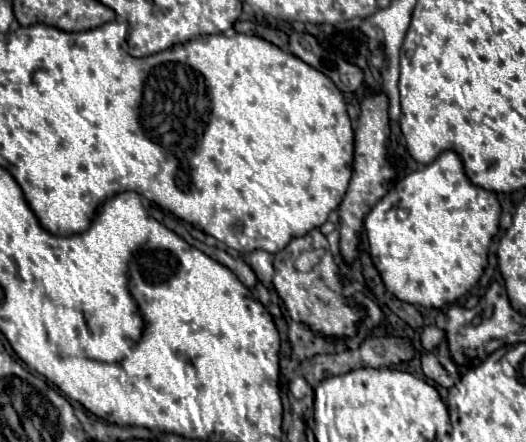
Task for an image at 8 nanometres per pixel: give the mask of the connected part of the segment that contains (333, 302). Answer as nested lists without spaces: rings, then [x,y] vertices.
[[[324,249],[320,261],[306,273],[294,267],[294,259],[290,251],[282,251],[274,259],[274,279],[272,279],[278,295],[282,297],[292,319],[306,323],[314,331],[322,335],[352,335],[358,321],[362,319],[360,307],[350,307],[342,295],[342,281],[336,275],[336,263],[330,249]]]

